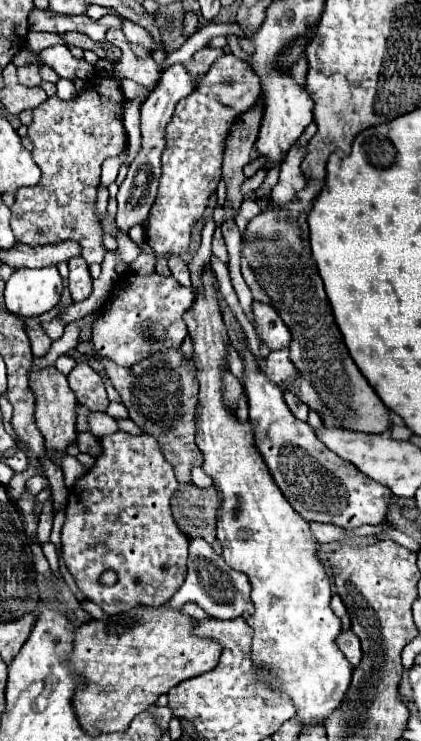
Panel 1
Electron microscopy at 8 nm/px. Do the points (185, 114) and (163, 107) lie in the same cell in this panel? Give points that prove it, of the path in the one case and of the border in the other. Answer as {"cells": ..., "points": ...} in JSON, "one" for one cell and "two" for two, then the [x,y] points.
{"cells":"two","points":[[158,189],[161,177],[161,156],[165,147],[165,128],[173,117],[176,105],[194,91],[199,78]]}

